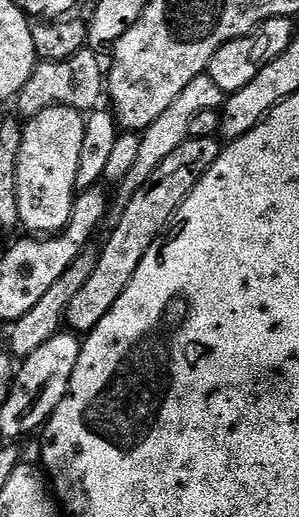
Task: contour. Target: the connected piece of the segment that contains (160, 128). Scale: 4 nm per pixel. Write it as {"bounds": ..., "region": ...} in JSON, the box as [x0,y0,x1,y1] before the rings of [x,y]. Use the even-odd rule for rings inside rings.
{"bounds":[118,73,225,193],"region":[[[202,73],[198,77],[195,77],[182,90],[178,99],[174,100],[173,104],[170,104],[169,108],[166,108],[166,111],[162,112],[162,115],[158,116],[158,119],[154,120],[152,125],[148,126],[141,133],[137,161],[135,161],[134,167],[127,172],[126,176],[118,184],[119,189],[135,193],[138,189],[142,188],[150,176],[153,175],[153,172],[156,171],[158,164],[162,160],[166,160],[166,156],[170,156],[170,153],[174,152],[175,148],[180,147],[189,137],[189,124],[192,118],[202,111],[217,111],[221,109],[225,97],[225,94],[214,83],[214,80],[208,77],[207,73]]]}

